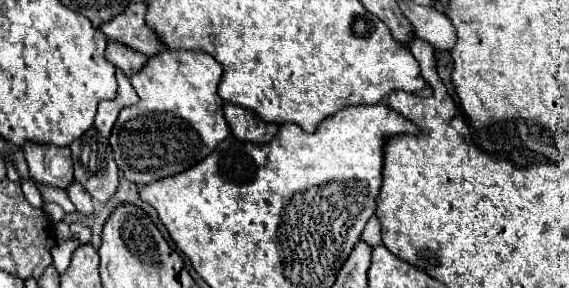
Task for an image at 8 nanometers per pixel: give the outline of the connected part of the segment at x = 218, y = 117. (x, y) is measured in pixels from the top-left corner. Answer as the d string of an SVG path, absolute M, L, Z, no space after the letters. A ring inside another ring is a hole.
M163 50L131 78L139 102L119 112L109 136L115 162L127 180L149 184L179 174L207 158L231 134L223 118L223 98L217 94L221 74L221 64L205 52Z

